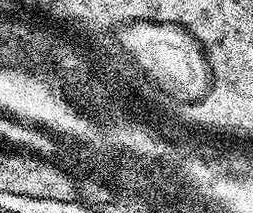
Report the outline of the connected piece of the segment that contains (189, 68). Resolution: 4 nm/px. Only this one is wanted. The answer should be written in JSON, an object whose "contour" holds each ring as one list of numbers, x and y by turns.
{"contour":[[134,21,119,28,120,39,123,47,130,53,129,56,144,62,147,67,154,66,156,77,177,92,188,93,188,97,198,95,206,83,206,69,200,57,200,51,186,37,178,31,178,25,160,24,157,21]]}

